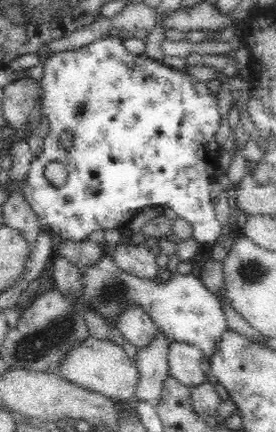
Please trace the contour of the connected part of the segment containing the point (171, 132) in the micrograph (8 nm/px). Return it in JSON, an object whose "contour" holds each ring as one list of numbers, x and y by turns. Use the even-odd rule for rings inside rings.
{"contour":[[101,39,93,41,88,45,81,46,73,51,62,50,57,52,57,55,51,55,51,59,45,63,45,75,41,79,40,89,43,89,41,113,45,114,49,120,48,133,44,137,44,144,41,153,32,159,30,168,26,173,25,185,19,189,21,196,27,200,32,211,37,214,39,221,45,231,58,235,59,241,71,239,73,241,83,241,88,239,88,235,93,231,107,231,107,229,121,229,137,216,144,208,149,206,164,206,173,209,178,217,182,217,191,222,193,238,201,244,215,243,224,225,221,224,215,216,213,201,211,201,211,193,209,193,209,185,214,181,217,173,220,171,219,166,219,142,217,142,217,133,220,127,220,108,218,99,215,95,209,93,207,83,199,83,188,73,181,73,177,69,165,67,157,61,151,61,143,55,131,55,125,51,123,41,121,39],[61,133,70,133,73,138,73,143,70,148,65,148,59,144],[51,161,58,161,65,166,67,170,67,183,63,187,55,187,45,179,45,165]]}

